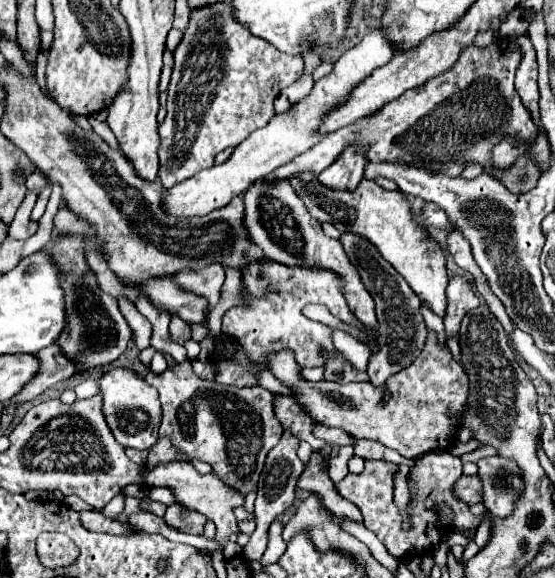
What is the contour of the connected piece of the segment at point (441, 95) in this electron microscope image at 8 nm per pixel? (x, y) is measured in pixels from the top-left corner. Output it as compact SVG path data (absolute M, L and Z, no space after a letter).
M507 39L493 41L487 47L471 47L455 67L451 67L445 75L439 75L417 89L409 89L395 101L387 103L379 113L369 119L361 119L351 127L337 129L329 133L319 145L301 153L275 173L267 175L267 181L273 179L289 179L303 171L313 171L319 175L339 153L353 141L365 145L365 153L373 163L401 163L409 167L427 169L431 173L443 173L447 177L459 177L463 169L471 163L483 165L483 173L503 183L509 191L523 193L531 191L539 181L539 167L531 165L529 169L519 169L519 175L531 175L527 181L517 183L519 175L511 169L499 169L491 163L491 151L499 141L513 139L531 143L535 141L535 123L531 113L521 103L519 93L513 85L515 71L521 63L519 45L511 45Z

